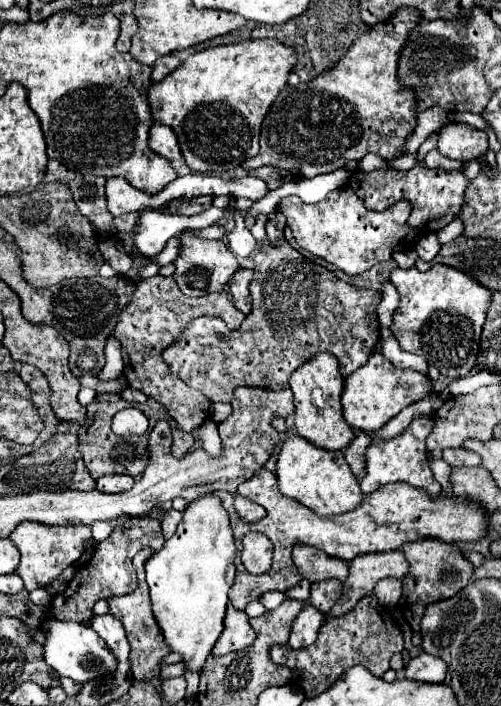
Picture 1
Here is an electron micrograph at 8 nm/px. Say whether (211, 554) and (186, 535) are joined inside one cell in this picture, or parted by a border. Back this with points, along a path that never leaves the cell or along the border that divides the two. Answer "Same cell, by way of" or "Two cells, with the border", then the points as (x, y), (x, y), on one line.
Same cell, by way of (199, 549)

